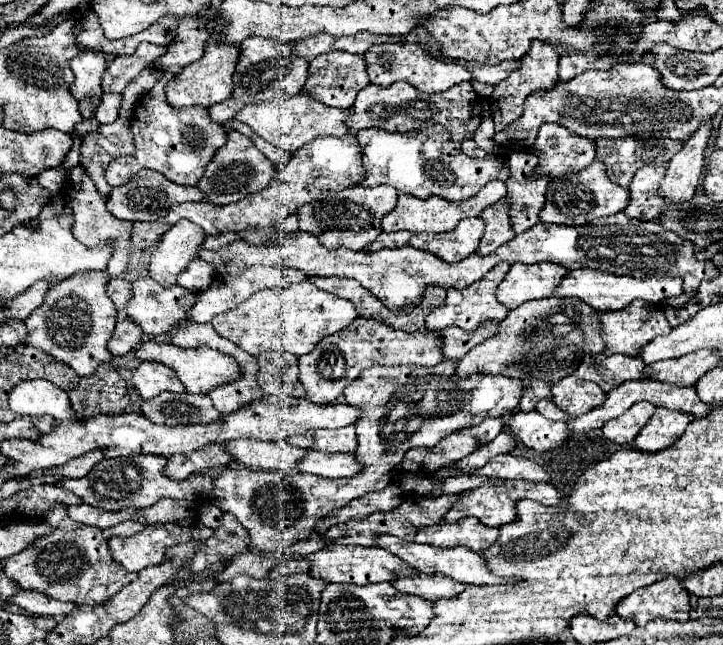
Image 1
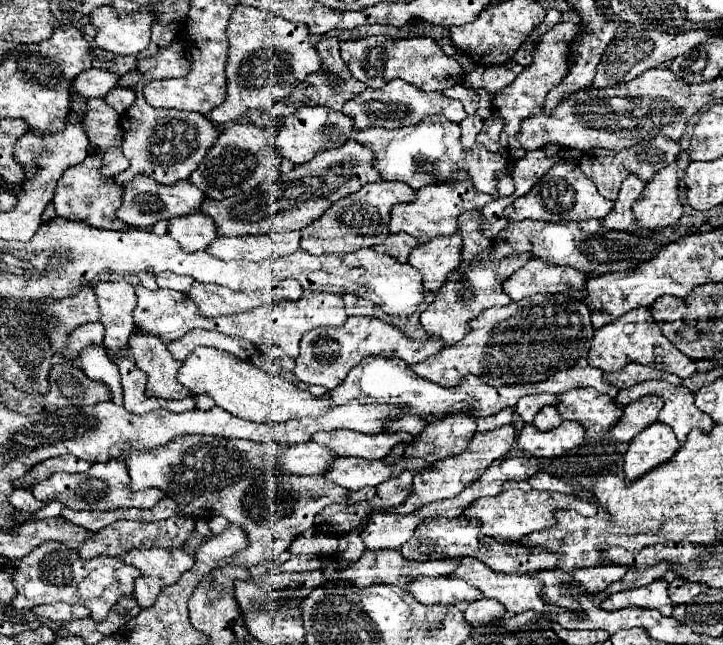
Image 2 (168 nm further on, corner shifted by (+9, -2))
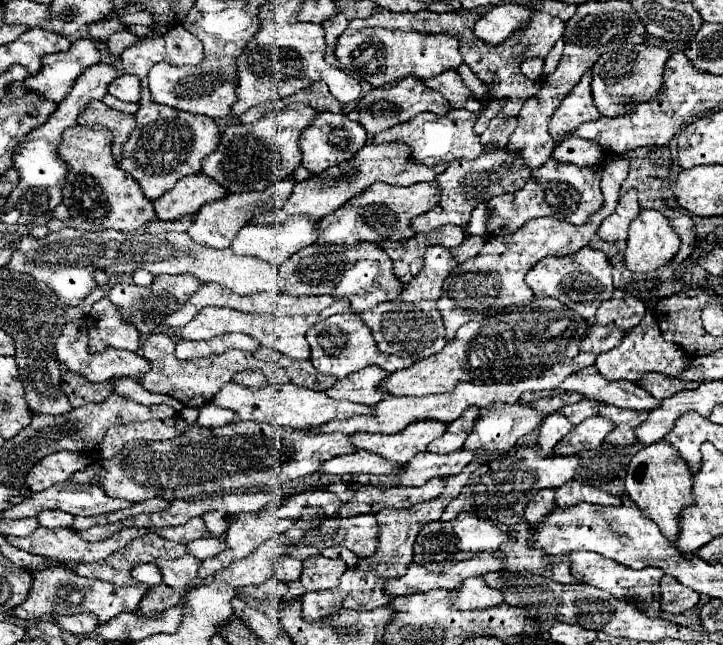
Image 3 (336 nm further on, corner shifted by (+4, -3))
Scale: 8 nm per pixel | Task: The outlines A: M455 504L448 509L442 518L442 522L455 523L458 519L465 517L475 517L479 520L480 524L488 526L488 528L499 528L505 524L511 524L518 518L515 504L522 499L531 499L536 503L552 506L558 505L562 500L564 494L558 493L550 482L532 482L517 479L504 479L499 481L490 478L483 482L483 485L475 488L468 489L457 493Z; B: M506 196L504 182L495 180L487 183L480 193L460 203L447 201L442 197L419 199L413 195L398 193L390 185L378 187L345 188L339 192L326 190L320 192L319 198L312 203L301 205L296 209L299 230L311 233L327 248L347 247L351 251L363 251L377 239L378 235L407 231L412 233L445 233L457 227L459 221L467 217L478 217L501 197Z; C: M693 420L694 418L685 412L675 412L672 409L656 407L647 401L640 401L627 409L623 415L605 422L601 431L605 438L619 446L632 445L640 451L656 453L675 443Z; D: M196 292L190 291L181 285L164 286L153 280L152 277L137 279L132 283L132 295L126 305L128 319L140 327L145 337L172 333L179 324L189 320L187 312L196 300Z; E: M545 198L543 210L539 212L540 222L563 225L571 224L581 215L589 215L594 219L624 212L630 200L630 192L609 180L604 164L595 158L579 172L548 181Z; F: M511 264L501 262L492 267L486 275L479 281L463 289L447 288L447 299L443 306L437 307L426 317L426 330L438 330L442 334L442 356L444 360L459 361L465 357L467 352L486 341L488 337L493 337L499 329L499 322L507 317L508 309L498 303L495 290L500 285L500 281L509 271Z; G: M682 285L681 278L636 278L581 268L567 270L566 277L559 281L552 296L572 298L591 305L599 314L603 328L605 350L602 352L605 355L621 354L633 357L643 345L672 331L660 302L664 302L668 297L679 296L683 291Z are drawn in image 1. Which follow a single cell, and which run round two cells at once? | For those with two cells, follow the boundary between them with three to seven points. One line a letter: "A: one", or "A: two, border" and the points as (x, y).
A: one
B: two, border (398, 193), (394, 207), (381, 218), (380, 228), (382, 231)
C: two, border (656, 407), (648, 421), (634, 436), (632, 444)
D: one
E: one
F: two, border (499, 321), (486, 319), (471, 330), (460, 328), (453, 324), (438, 330)
G: two, border (659, 304), (634, 299), (623, 308), (598, 313)

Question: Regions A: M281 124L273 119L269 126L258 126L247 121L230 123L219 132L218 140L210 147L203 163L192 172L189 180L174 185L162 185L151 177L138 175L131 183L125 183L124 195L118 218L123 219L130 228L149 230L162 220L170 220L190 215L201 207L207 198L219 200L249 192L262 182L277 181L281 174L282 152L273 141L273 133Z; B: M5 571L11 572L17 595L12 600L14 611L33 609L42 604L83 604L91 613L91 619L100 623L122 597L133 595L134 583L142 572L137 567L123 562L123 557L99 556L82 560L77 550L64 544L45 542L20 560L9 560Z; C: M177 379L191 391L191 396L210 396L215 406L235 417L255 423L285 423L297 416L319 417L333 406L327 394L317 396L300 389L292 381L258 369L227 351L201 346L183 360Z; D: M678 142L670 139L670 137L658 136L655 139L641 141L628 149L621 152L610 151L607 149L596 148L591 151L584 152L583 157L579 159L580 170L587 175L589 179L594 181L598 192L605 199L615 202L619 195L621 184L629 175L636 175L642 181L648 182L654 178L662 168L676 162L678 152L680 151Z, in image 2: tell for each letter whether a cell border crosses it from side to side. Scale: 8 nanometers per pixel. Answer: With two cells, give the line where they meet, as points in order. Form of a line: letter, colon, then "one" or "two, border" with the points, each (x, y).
A: two, border (189, 180), (205, 194), (206, 198)
B: one
C: one
D: one

